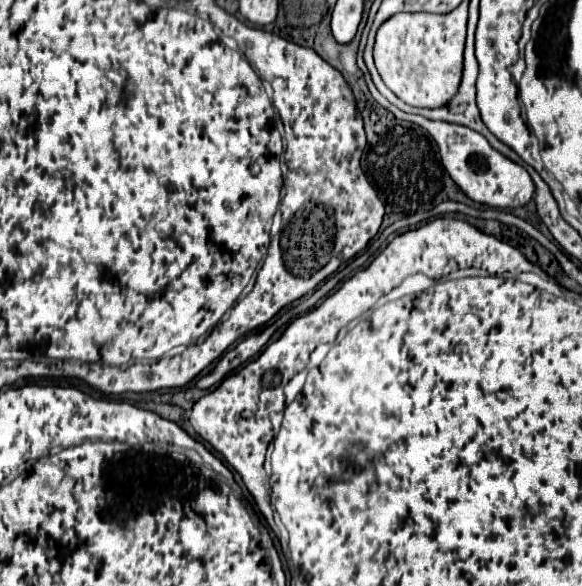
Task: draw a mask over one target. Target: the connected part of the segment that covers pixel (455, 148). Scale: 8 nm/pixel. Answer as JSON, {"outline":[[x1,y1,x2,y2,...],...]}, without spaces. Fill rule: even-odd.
{"outline":[[387,105,387,109,397,119,405,119,415,125,421,125,423,129,429,131,429,135,433,135,433,139,439,145,439,155,441,155,443,167,447,169,449,177,459,185,459,189,471,201,483,203,489,207,497,207,497,209,515,209,515,207,527,205,533,199,535,185,533,185,533,179,529,177,529,173,521,165,513,163,511,159,507,159,505,155,495,151,481,133,477,133,469,127,463,127,463,125,455,125,455,123,431,121,421,115,407,115,393,105]]}

